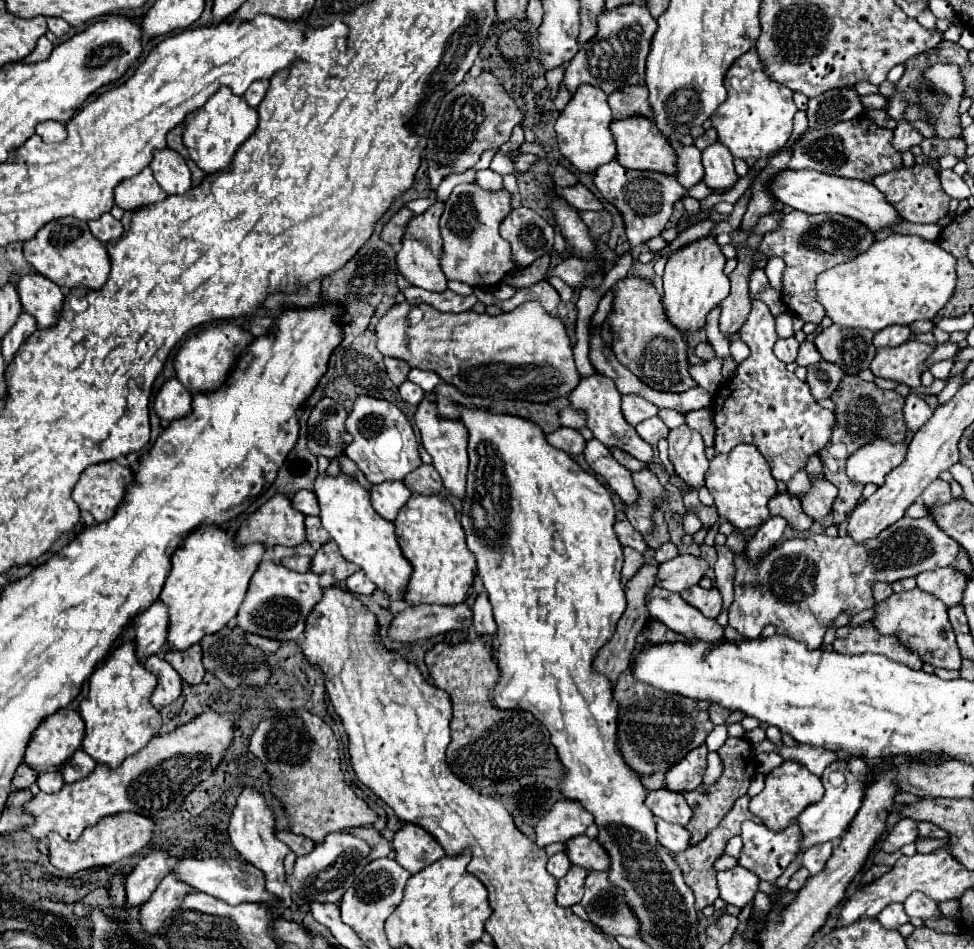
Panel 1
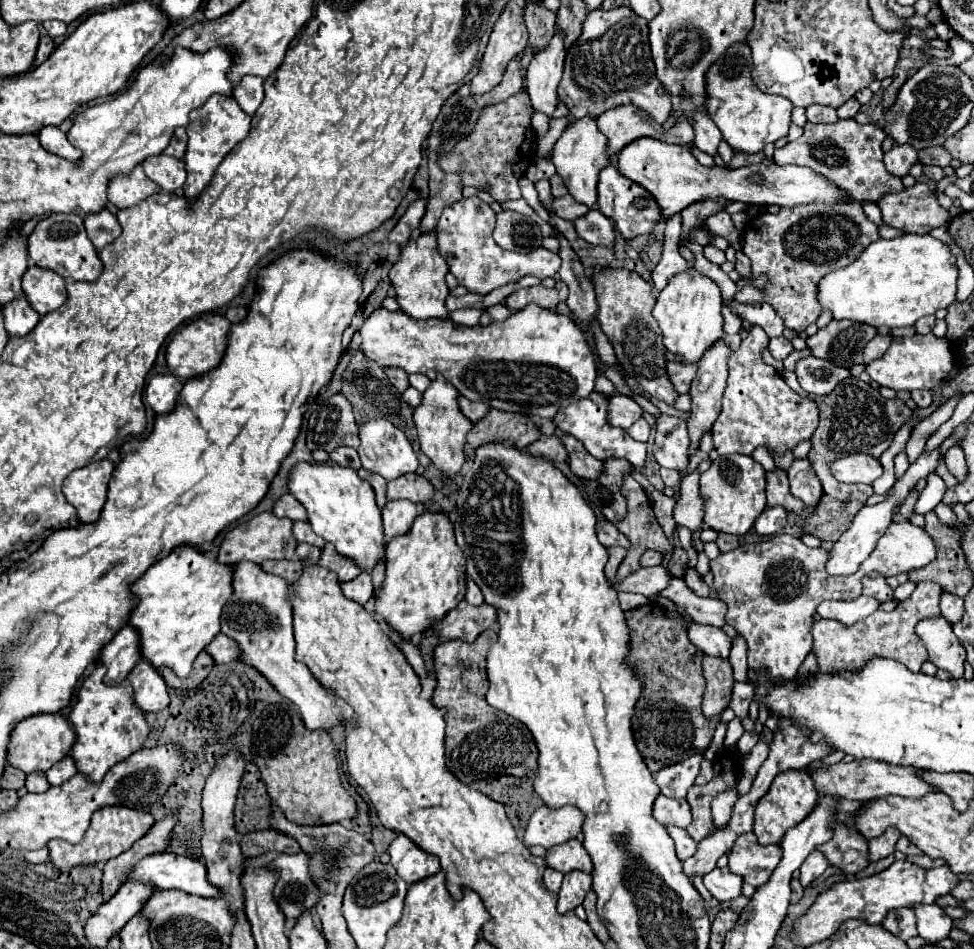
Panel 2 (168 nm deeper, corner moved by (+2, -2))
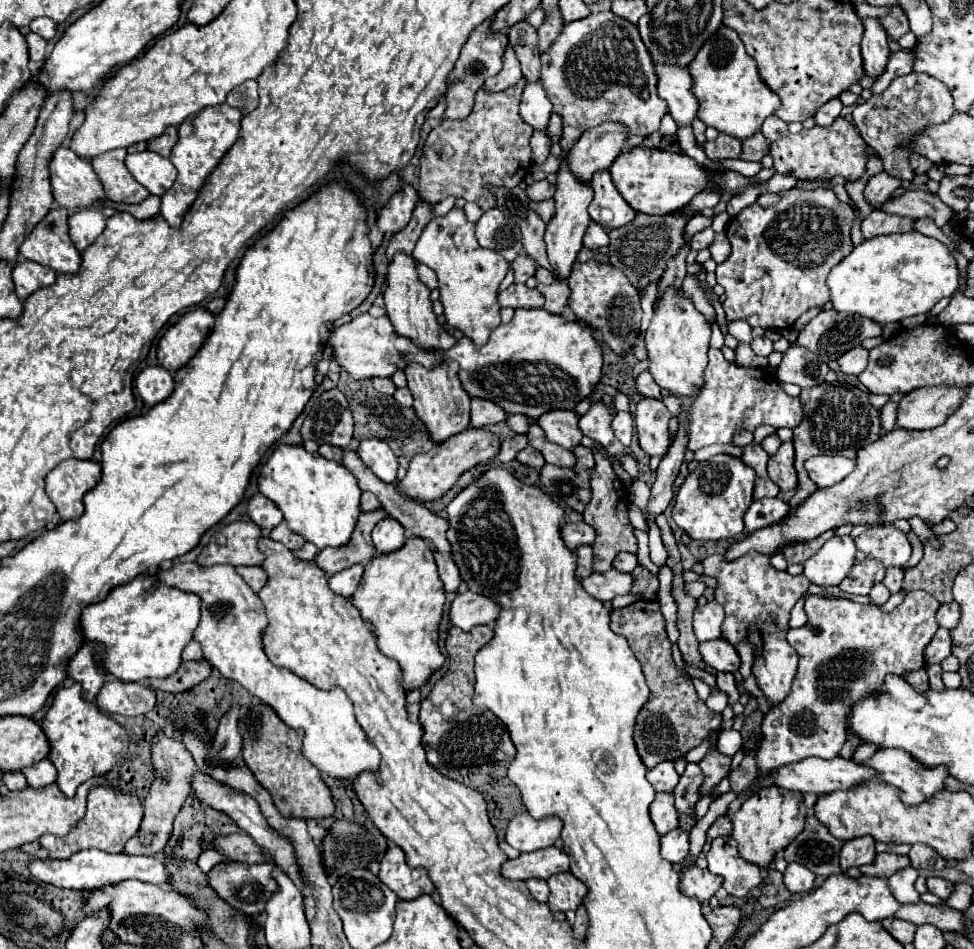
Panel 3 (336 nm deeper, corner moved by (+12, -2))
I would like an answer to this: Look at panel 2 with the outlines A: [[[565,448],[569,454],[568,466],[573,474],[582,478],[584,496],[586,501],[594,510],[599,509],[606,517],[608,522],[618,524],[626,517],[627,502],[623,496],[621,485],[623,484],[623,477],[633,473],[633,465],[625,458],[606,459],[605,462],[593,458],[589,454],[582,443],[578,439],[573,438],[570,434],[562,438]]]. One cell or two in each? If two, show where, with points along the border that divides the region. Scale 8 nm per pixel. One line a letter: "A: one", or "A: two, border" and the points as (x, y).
A: two, border (605, 462), (604, 469), (599, 478), (582, 480)

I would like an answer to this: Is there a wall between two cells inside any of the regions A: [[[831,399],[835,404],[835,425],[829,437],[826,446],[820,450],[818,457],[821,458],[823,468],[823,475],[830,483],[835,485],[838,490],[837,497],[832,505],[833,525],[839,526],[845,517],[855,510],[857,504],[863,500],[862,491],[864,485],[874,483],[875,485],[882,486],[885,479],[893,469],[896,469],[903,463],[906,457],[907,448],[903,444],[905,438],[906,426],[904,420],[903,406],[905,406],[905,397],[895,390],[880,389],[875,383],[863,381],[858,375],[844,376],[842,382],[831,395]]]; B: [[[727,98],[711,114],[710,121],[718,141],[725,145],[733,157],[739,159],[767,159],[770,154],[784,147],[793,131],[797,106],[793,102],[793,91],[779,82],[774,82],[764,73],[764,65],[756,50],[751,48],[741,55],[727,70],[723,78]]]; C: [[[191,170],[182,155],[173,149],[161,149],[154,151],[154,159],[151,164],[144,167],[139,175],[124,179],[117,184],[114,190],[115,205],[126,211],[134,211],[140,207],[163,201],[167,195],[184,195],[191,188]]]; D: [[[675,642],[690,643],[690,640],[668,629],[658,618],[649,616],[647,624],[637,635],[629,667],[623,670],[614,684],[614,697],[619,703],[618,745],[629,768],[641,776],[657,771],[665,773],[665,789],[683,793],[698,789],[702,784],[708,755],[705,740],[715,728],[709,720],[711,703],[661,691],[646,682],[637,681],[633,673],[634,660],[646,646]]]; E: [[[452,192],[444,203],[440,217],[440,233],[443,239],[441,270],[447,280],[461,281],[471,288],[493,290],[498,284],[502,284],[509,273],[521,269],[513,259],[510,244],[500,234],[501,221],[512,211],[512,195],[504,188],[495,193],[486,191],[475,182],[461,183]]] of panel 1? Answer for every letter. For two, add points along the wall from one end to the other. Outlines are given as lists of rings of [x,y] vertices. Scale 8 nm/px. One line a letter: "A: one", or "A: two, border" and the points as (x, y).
A: two, border (901, 442), (877, 438), (860, 446), (845, 460), (844, 472), (852, 480), (863, 485)
B: one
C: two, border (147, 166), (152, 172), (152, 177), (166, 195)
D: two, border (704, 744), (693, 748), (665, 773)
E: one

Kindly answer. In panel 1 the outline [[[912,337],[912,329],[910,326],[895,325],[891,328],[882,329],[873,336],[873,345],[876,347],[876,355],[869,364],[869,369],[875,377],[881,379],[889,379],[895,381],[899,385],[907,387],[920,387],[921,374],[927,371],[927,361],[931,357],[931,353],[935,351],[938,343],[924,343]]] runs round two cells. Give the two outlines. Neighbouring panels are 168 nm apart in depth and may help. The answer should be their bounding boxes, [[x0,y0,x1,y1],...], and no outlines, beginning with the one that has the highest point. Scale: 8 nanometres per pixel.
[[872,325,911,348],[868,338,937,387]]

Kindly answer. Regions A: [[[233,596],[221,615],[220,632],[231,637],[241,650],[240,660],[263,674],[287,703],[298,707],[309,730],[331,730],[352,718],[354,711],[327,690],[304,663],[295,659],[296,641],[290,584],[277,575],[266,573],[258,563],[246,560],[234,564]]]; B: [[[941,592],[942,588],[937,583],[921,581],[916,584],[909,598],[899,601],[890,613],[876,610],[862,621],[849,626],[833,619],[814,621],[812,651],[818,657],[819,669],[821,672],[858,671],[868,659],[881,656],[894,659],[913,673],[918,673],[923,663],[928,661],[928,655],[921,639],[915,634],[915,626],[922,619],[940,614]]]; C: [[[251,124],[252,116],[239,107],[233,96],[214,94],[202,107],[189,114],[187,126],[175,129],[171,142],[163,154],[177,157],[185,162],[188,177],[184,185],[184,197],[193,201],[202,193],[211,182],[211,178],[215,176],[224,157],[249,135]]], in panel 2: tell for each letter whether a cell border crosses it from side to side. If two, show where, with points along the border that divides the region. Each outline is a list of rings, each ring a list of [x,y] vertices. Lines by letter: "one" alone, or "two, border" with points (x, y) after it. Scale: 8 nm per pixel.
A: one
B: one
C: two, border (186, 126), (187, 143), (183, 155), (184, 159)

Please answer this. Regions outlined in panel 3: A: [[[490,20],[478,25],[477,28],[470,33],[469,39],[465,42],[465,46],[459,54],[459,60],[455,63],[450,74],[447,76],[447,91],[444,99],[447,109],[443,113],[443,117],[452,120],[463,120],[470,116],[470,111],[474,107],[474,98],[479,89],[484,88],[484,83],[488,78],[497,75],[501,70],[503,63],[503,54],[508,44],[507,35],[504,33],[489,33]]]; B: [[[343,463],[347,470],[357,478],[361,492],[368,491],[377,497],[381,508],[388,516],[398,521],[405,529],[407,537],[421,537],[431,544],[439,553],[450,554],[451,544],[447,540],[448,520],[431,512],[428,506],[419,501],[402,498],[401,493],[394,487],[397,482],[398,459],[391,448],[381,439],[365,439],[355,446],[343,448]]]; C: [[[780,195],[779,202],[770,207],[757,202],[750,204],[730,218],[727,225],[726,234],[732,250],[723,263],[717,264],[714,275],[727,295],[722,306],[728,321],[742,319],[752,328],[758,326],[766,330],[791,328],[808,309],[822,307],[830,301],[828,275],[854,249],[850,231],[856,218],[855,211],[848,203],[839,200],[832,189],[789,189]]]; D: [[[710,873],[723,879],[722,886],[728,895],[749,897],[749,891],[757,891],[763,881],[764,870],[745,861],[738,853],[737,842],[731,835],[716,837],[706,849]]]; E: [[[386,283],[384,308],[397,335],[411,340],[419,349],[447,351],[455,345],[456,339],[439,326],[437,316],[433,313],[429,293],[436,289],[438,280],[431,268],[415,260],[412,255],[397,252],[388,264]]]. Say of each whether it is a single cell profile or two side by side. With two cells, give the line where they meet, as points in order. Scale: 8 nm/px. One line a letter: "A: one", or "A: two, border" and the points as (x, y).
A: one
B: two, border (355, 446), (360, 460), (379, 479), (393, 484)
C: one
D: one
E: two, border (415, 260), (414, 267), (417, 277), (430, 289)

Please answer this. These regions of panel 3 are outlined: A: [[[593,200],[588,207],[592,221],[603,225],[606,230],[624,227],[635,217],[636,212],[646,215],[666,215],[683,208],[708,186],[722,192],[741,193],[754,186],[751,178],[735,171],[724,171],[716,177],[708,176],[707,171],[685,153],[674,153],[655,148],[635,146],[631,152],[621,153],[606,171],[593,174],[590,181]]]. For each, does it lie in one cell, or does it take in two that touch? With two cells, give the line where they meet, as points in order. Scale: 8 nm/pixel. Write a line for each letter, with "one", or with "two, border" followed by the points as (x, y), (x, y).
A: two, border (608, 170), (612, 183), (619, 194), (636, 211)

